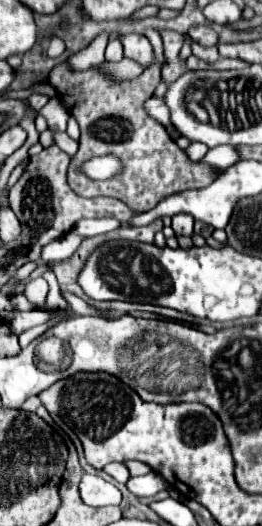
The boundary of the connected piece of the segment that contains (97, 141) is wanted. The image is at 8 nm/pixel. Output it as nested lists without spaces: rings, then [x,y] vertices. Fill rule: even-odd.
[[[154,59],[140,77],[128,81],[108,79],[108,75],[102,73],[100,65],[90,67],[86,71],[76,71],[68,65],[68,61],[62,61],[52,69],[52,85],[56,87],[66,109],[76,117],[82,131],[78,153],[68,167],[68,183],[78,195],[118,197],[122,201],[128,201],[128,205],[136,211],[148,211],[170,193],[190,187],[206,187],[216,179],[216,167],[204,161],[190,161],[190,157],[168,135],[164,125],[146,113],[144,103],[154,95],[158,83],[158,59]],[[106,153],[114,153],[122,159],[122,175],[106,181],[94,181],[80,173],[84,161]]]

